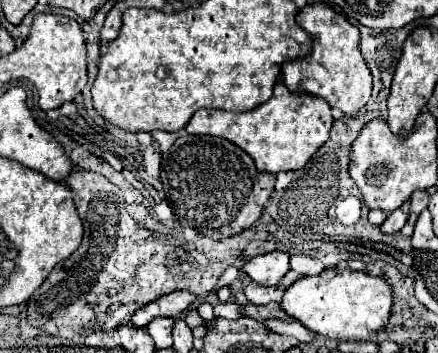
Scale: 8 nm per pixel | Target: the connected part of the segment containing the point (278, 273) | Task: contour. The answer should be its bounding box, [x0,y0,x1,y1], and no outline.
[244,251,290,285]

